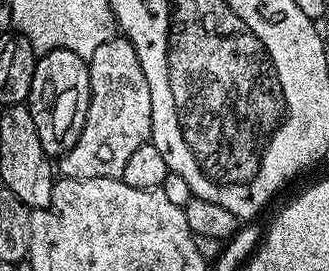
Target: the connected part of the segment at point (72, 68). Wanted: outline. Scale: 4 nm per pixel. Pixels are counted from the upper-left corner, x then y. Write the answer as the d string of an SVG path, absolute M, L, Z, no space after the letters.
M47 50L37 57L26 105L30 116L34 116L38 140L42 140L42 148L49 158L59 159L60 155L69 154L74 144L78 144L78 136L86 124L89 104L90 72L81 54L69 50Z

